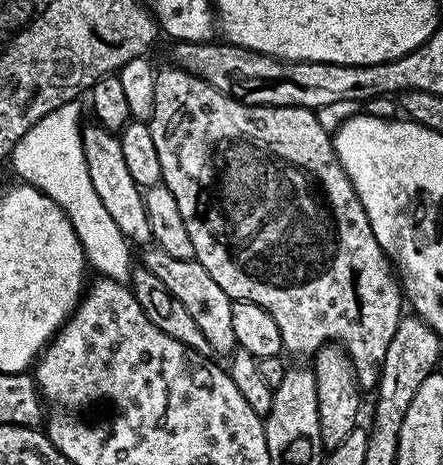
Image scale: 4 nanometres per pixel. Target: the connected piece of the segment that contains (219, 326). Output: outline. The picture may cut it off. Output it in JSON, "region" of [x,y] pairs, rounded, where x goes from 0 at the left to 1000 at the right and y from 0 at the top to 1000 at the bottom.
{"region":[[[352,529],[330,531],[325,542],[325,576],[341,581],[341,589],[350,589],[350,598],[359,598],[359,606],[368,606],[368,615],[377,615],[377,624],[386,624],[386,632],[404,641],[404,649],[413,649],[422,675],[440,684],[440,701],[458,710],[458,727],[467,727],[474,751],[483,759],[488,755],[524,759],[535,748],[530,701],[521,692],[526,647],[512,632],[503,632],[494,606],[485,606],[485,598],[476,598],[476,589],[467,589],[467,581],[458,581],[458,572],[440,555],[433,559],[386,555],[386,546]]]}

